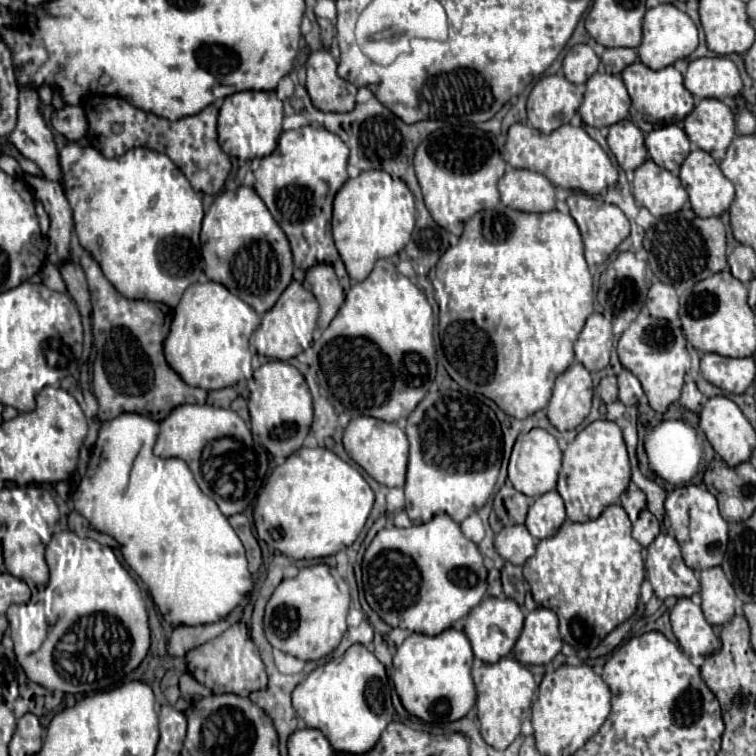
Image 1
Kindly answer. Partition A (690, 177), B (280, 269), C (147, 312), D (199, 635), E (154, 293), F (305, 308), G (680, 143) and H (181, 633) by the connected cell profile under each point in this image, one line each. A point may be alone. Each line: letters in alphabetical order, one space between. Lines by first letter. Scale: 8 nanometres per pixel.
A
B
C
D H
E
F
G

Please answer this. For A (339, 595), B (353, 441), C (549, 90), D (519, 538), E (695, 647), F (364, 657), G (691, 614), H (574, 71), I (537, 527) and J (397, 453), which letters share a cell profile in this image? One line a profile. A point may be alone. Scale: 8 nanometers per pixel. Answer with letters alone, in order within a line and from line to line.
A
B J
C
D
E G
F
H
I

